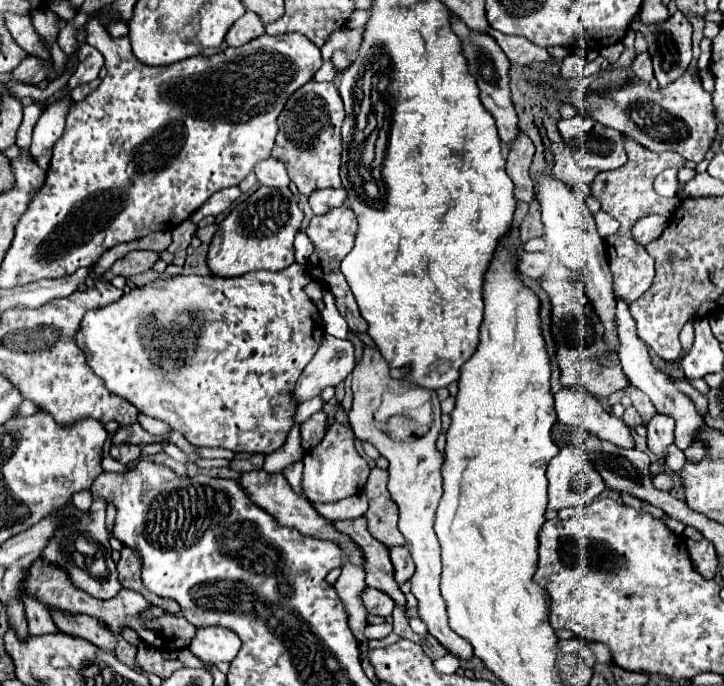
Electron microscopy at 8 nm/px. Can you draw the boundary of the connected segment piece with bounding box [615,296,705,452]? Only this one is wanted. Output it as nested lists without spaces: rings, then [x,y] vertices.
[[[615,296],[615,302],[617,302],[617,336],[621,340],[619,360],[621,360],[623,372],[625,372],[625,376],[629,378],[629,382],[633,386],[637,386],[639,390],[643,390],[651,398],[651,402],[655,404],[655,408],[657,408],[659,414],[667,414],[667,416],[675,418],[675,424],[677,424],[675,426],[675,444],[677,444],[679,450],[685,452],[693,444],[695,436],[699,434],[699,428],[705,426],[705,422],[703,422],[701,414],[695,410],[693,400],[689,400],[689,396],[683,394],[675,386],[675,382],[671,380],[671,376],[667,372],[663,372],[663,370],[659,370],[659,368],[653,366],[649,350],[647,350],[645,342],[637,336],[637,328],[633,324],[633,318],[629,316],[629,304],[625,300],[621,300],[621,296]]]

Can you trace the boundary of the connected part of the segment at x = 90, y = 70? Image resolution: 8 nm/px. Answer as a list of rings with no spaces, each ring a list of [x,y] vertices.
[[[83,46],[79,50],[79,68],[77,72],[69,78],[67,86],[73,90],[79,84],[87,84],[99,76],[99,70],[103,68],[103,56],[97,48],[93,46]]]

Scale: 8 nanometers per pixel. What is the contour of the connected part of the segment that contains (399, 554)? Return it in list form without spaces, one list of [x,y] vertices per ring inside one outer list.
[[[403,546],[391,548],[389,556],[391,556],[391,562],[393,562],[393,570],[395,570],[395,582],[401,586],[413,576],[413,568],[415,568],[413,558],[411,558],[409,550],[403,548]]]

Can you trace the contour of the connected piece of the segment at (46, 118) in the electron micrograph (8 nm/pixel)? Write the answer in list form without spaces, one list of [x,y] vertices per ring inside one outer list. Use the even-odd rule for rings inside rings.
[[[63,98],[51,106],[45,108],[45,112],[41,114],[35,130],[33,130],[33,142],[31,142],[31,156],[33,162],[37,162],[37,166],[47,172],[49,162],[51,162],[51,148],[53,144],[61,138],[63,134],[63,126],[65,126],[65,116],[69,112],[69,102],[71,98]]]

